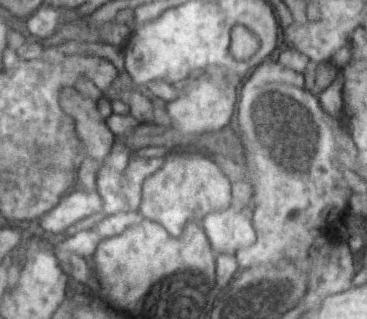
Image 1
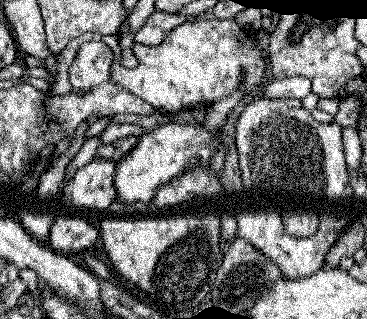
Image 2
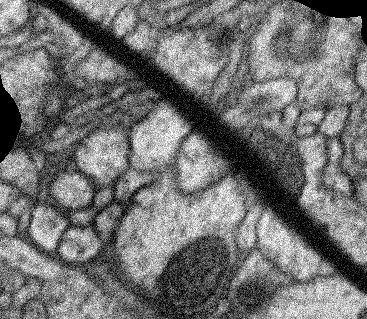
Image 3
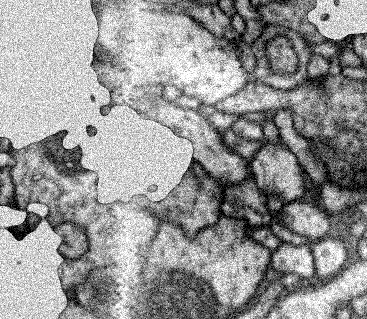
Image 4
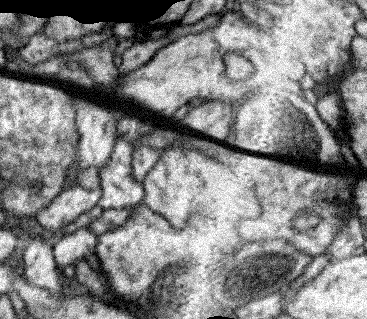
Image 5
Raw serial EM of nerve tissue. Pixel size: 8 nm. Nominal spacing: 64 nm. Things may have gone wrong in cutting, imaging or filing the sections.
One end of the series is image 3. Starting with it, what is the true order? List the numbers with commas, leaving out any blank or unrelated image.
3, 2, 4, 5, 1

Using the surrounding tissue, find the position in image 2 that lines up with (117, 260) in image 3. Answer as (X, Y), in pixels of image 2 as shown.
(110, 253)

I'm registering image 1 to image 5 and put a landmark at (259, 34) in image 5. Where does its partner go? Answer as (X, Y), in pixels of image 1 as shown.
(262, 8)

